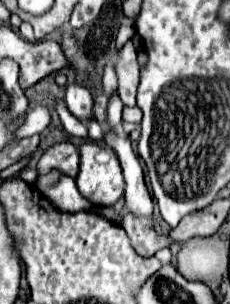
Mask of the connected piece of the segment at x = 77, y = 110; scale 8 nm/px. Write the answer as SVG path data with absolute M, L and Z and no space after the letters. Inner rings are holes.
M68 84L64 102L76 118L80 118L80 120L92 118L92 96L86 88L82 88L78 84Z

